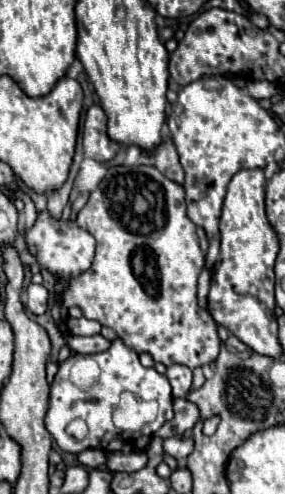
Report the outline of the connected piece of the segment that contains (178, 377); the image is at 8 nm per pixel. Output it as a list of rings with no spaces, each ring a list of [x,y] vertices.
[[[171,365],[167,367],[165,377],[169,379],[173,387],[173,397],[185,397],[191,389],[191,369],[183,365]]]

